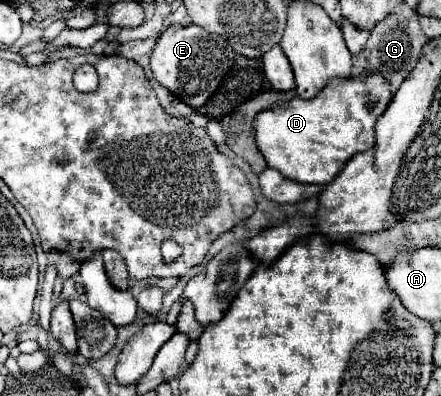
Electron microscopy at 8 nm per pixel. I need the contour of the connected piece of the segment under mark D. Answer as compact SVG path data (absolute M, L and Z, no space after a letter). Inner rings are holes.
M365 72L351 80L331 80L315 100L293 98L261 112L255 120L255 142L267 166L279 170L289 180L327 186L353 154L373 146L375 122L389 102L387 82L375 72Z

